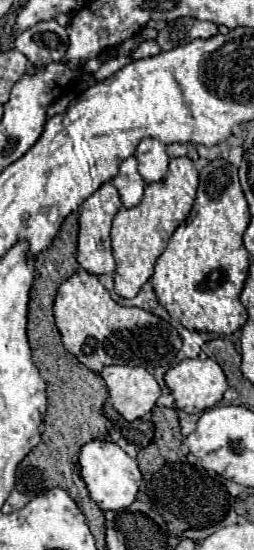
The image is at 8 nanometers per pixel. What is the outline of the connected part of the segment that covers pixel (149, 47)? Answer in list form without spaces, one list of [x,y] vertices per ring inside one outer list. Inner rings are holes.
[[[143,41],[139,45],[139,49],[133,53],[135,59],[143,59],[143,57],[153,57],[153,55],[159,55],[161,53],[161,47],[157,47],[155,41]]]

